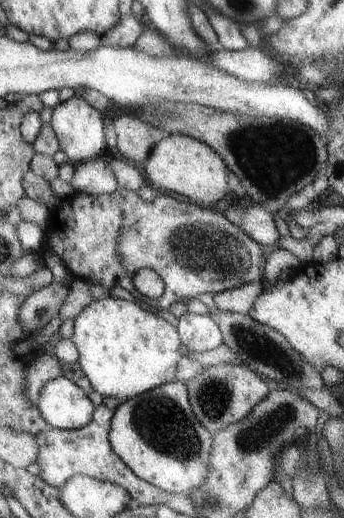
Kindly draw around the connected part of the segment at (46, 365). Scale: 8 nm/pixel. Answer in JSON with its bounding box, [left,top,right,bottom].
[24,356,60,404]

